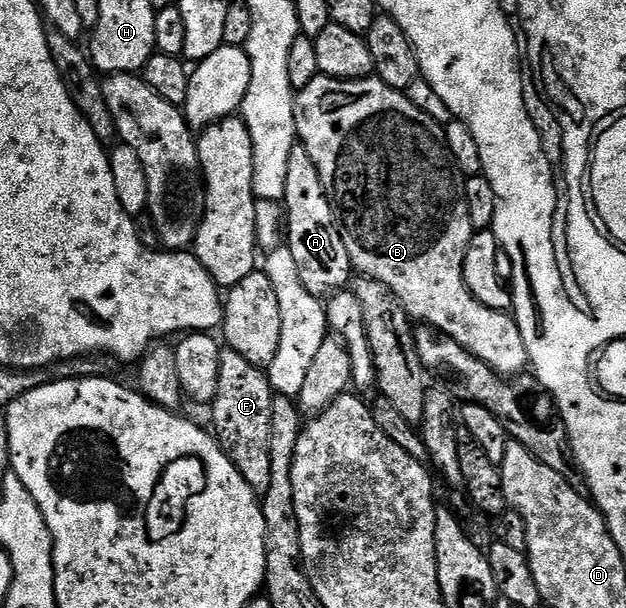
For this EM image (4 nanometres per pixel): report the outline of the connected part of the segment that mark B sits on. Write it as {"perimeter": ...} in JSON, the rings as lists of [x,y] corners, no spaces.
{"perimeter":[[[320,73],[308,86],[297,92],[296,111],[298,114],[298,137],[301,146],[305,147],[312,157],[323,183],[326,184],[333,202],[336,204],[341,226],[344,228],[345,234],[349,236],[346,240],[346,247],[350,251],[350,262],[353,270],[359,276],[375,279],[384,285],[388,285],[388,289],[392,289],[392,293],[406,307],[411,320],[427,327],[440,329],[448,337],[452,337],[452,341],[464,345],[464,349],[468,349],[468,353],[480,357],[480,361],[484,361],[499,375],[513,377],[523,374],[527,370],[530,357],[524,343],[523,328],[520,326],[519,320],[517,323],[512,317],[513,314],[488,309],[488,305],[476,301],[476,297],[470,291],[470,284],[466,281],[466,261],[470,253],[470,244],[473,243],[476,232],[470,216],[470,206],[466,200],[466,185],[463,176],[460,174],[454,157],[450,154],[450,147],[446,143],[445,126],[432,117],[428,117],[428,113],[416,109],[416,105],[412,105],[409,94],[392,89],[384,80],[377,77],[334,79],[330,75]]]}

